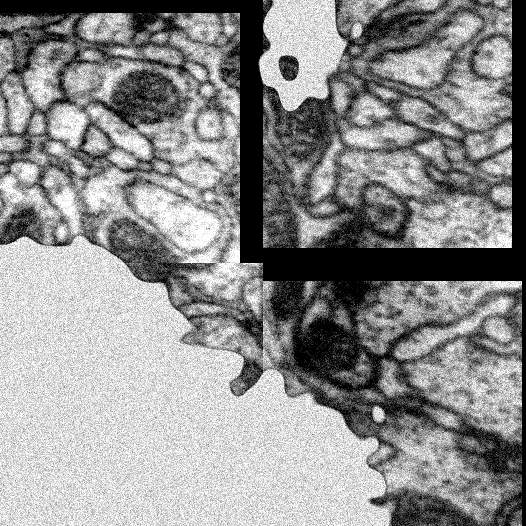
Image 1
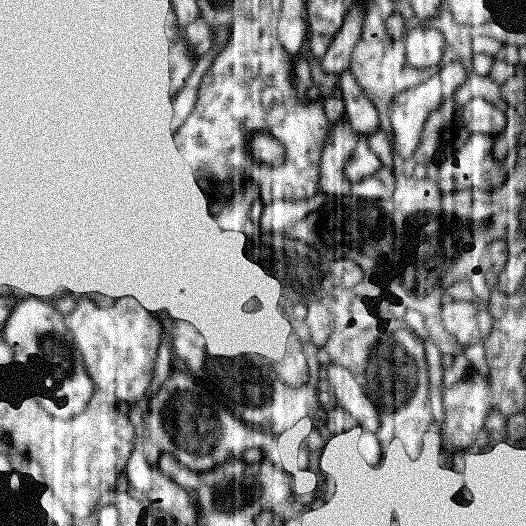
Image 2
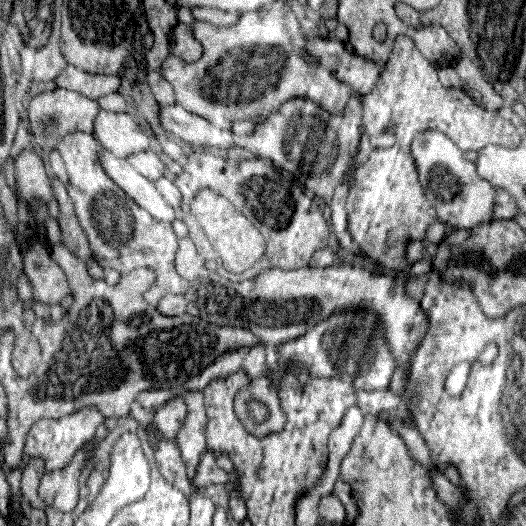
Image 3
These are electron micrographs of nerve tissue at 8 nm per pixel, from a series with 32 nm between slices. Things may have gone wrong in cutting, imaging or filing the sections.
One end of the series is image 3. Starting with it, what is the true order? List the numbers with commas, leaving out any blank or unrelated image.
3, 1, 2

